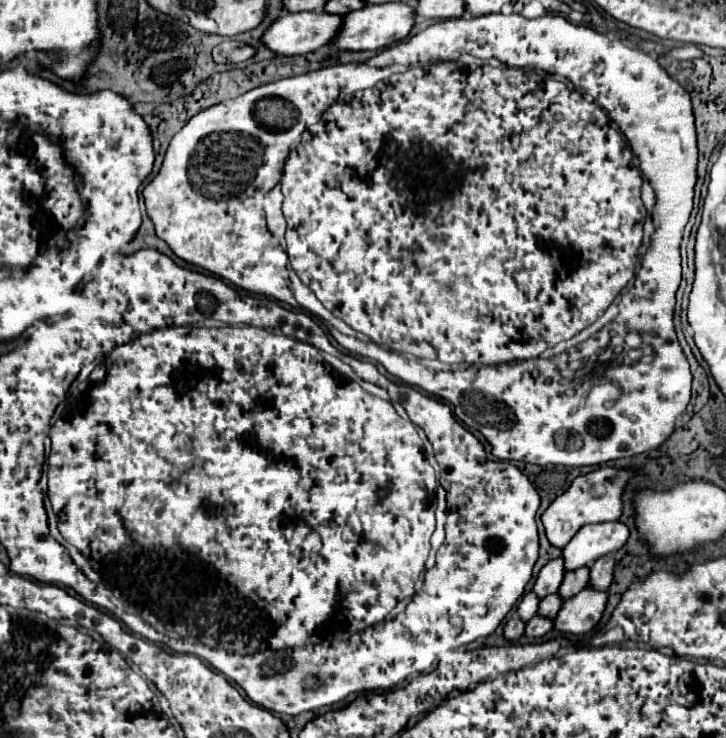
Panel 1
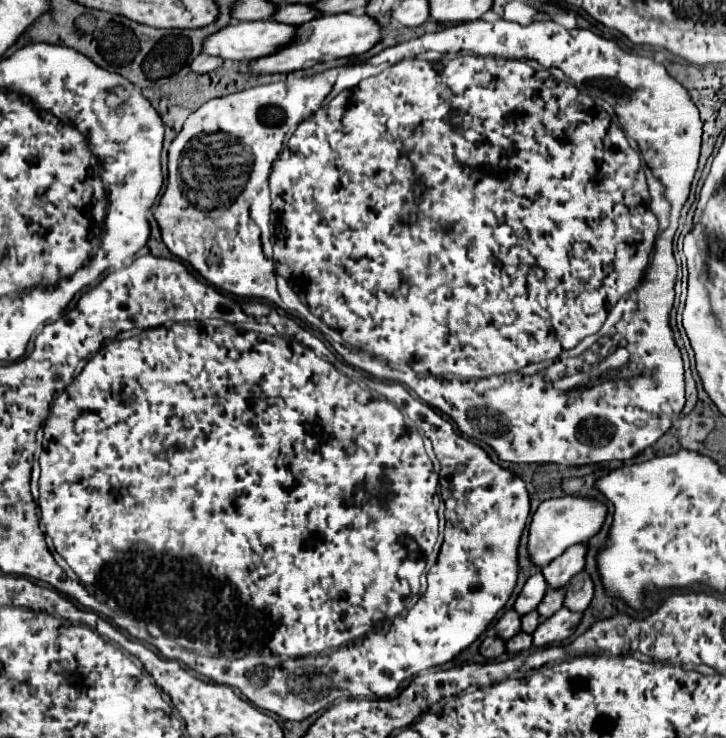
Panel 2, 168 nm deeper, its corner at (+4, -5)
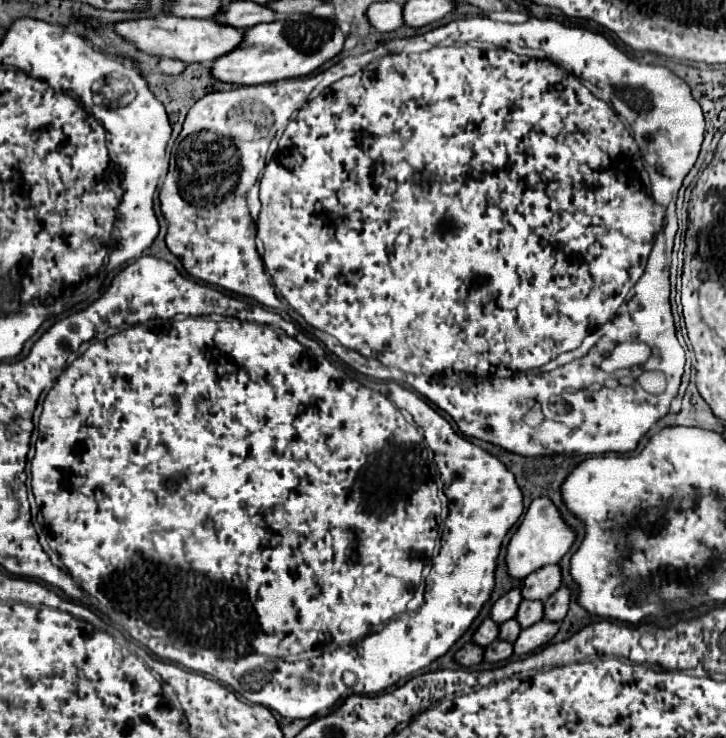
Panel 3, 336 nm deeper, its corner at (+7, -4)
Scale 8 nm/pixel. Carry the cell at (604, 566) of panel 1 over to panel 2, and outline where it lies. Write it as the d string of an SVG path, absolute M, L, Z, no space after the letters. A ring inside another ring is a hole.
M580 571L570 579L570 583L564 589L564 607L574 613L582 613L590 605L592 595L594 595L594 583L590 575Z

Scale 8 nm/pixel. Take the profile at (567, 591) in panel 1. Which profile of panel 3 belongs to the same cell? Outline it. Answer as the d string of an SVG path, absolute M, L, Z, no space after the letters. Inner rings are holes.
M523 600L523 604L519 606L519 612L517 612L517 620L519 620L519 624L523 624L523 628L543 620L543 602L541 600Z

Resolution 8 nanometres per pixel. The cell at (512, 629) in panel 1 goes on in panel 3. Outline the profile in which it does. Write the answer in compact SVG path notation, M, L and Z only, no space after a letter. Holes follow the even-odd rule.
M465 644L457 654L455 654L455 660L467 668L471 666L479 666L483 662L483 654L485 654L485 648L479 646L479 644Z

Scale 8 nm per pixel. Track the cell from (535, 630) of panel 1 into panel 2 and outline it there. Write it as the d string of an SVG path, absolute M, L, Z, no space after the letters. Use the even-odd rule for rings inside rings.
M522 631L516 633L512 639L506 641L506 653L510 653L510 655L528 651L530 647L532 647L532 639L530 639L530 635L526 635L526 633L522 633Z

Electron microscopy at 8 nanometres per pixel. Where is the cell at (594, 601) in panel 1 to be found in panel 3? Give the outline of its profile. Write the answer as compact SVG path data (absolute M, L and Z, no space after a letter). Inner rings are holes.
M539 620L537 624L525 628L525 630L519 634L519 640L515 640L515 654L517 654L517 656L531 654L533 650L549 644L557 632L559 632L559 624L557 624L557 622Z

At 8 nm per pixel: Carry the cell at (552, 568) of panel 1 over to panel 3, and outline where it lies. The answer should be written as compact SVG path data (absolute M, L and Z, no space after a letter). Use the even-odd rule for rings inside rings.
M519 588L509 590L505 596L501 596L501 598L493 604L493 608L491 608L491 618L493 618L497 624L503 624L503 622L511 620L511 618L517 614L517 608L519 608L521 602L523 602L521 590L519 590Z

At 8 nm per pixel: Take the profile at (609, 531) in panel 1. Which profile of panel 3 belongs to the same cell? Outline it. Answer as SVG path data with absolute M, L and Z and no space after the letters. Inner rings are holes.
M557 564L543 566L523 580L521 592L527 600L547 600L561 586L561 568Z

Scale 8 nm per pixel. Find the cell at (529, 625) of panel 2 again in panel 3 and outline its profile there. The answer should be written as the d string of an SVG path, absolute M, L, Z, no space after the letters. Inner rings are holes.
M511 618L511 620L507 620L507 622L501 624L501 632L499 632L499 636L501 636L503 640L507 640L507 642L515 642L517 636L519 636L519 632L521 632L519 622L517 622L515 618Z

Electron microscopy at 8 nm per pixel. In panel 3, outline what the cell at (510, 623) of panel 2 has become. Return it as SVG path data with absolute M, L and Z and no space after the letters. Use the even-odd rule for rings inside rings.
M487 618L473 634L473 642L477 642L479 646L489 646L493 640L497 640L497 636L499 636L499 624L493 622L491 618Z

